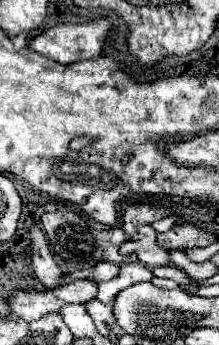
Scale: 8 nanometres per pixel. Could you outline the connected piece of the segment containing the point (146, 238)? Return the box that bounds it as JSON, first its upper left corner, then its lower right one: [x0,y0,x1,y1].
[134,225,172,267]

